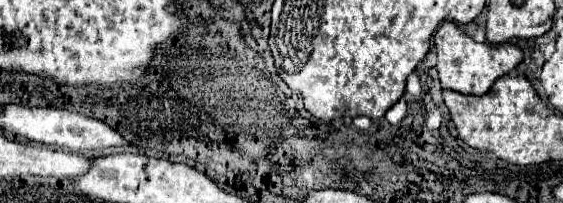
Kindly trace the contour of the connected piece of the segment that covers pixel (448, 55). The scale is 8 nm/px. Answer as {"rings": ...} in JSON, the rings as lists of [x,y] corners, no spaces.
{"rings":[[[445,21],[435,33],[437,49],[437,71],[443,89],[453,89],[463,95],[483,95],[491,85],[505,73],[511,73],[523,59],[523,51],[513,43],[477,43],[467,33],[463,33],[453,21]]]}

